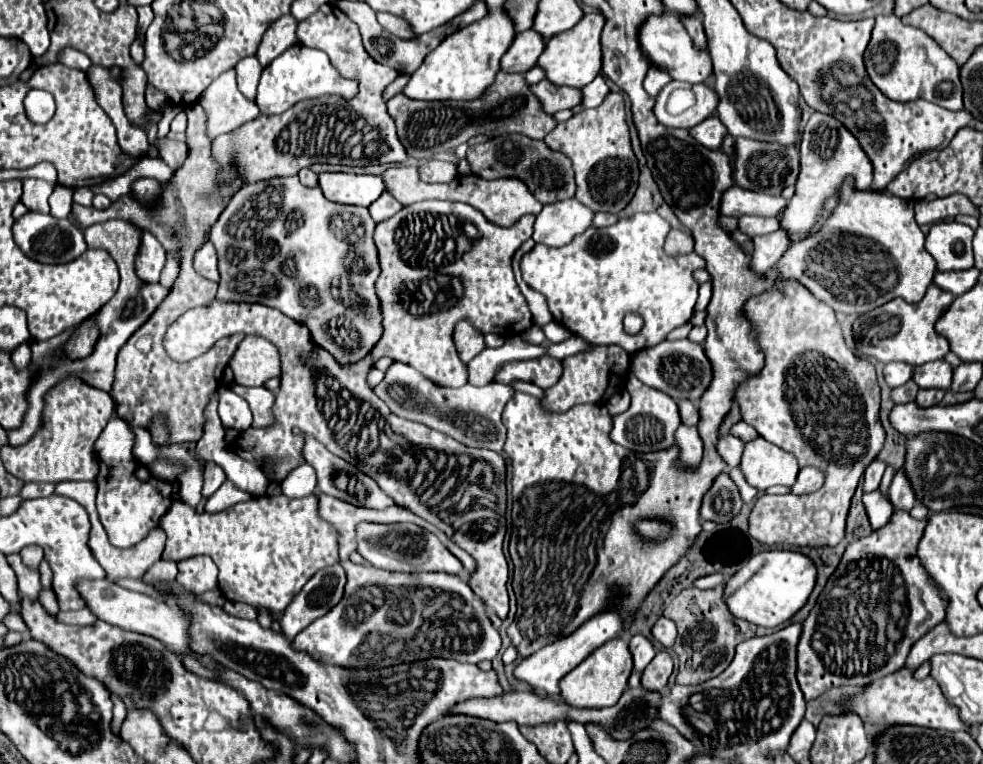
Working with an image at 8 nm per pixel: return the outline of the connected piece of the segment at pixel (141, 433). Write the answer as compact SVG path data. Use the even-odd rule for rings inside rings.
M132 427L132 433L134 433L134 445L132 445L132 453L138 461L142 461L144 465L150 465L150 461L154 461L158 457L158 449L152 445L152 439L148 435L146 429L140 429L140 427Z

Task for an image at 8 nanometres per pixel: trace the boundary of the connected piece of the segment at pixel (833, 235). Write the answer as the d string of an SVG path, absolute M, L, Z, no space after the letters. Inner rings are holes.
M846 181L846 185L842 185L840 189L840 205L834 209L832 217L826 219L824 227L818 233L814 233L814 237L790 245L784 257L776 263L774 277L778 271L786 279L794 279L800 285L804 285L816 299L830 305L834 311L848 313L848 315L864 315L896 297L902 297L908 303L922 301L926 289L934 279L936 263L932 261L932 255L928 255L928 251L924 249L924 233L914 221L912 201L898 199L888 191L886 193L858 191L854 189L852 181ZM856 273L874 273L874 285L858 277Z

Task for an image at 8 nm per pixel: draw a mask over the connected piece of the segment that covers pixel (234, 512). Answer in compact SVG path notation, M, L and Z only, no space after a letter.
M312 493L312 495L308 495L308 497L302 497L302 499L288 499L286 495L276 495L276 497L268 497L268 495L262 495L262 497L252 497L252 499L248 499L248 501L244 501L244 503L236 503L234 507L230 507L230 509L226 509L226 511L220 511L218 515L212 515L212 513L196 513L190 505L182 505L182 503L172 503L172 507L170 507L170 511L166 513L166 517L162 517L162 521L160 521L160 527L166 531L166 535L168 535L168 539L166 539L166 549L164 549L164 553L162 553L162 559L166 559L166 561L182 561L182 559L188 559L188 557L196 557L196 555L208 555L208 557L212 557L212 561L218 565L218 569L220 569L220 589L222 589L222 593L226 595L226 599L230 599L230 601L248 603L248 605L252 605L252 607L268 607L272 613L282 613L282 609L286 609L288 607L288 603L292 601L292 597L294 595L298 595L298 591L304 587L304 583L316 573L316 571L320 571L320 569L324 569L324 567L328 567L328 565L334 565L334 563L338 563L338 533L336 533L336 529L330 525L330 523L326 523L324 519L321 519L318 515L318 493Z

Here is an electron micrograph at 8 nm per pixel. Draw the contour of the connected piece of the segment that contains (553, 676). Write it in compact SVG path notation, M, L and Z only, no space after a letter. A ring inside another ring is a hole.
M606 611L600 613L598 617L592 617L590 621L586 621L586 625L582 625L578 631L574 631L570 637L560 639L544 649L540 649L538 653L534 653L532 657L522 659L522 663L514 669L514 677L522 683L528 683L534 691L542 691L550 697L558 697L560 695L560 679L570 673L578 663L582 663L594 649L598 649L600 645L604 645L606 641L618 637L624 629L624 621L616 611Z

